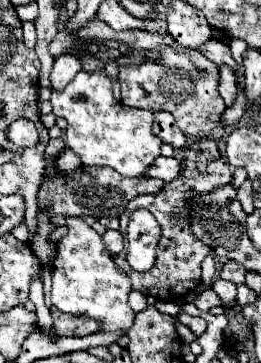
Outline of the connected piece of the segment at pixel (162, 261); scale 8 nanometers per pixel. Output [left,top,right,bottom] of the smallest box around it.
[114,138,232,302]

